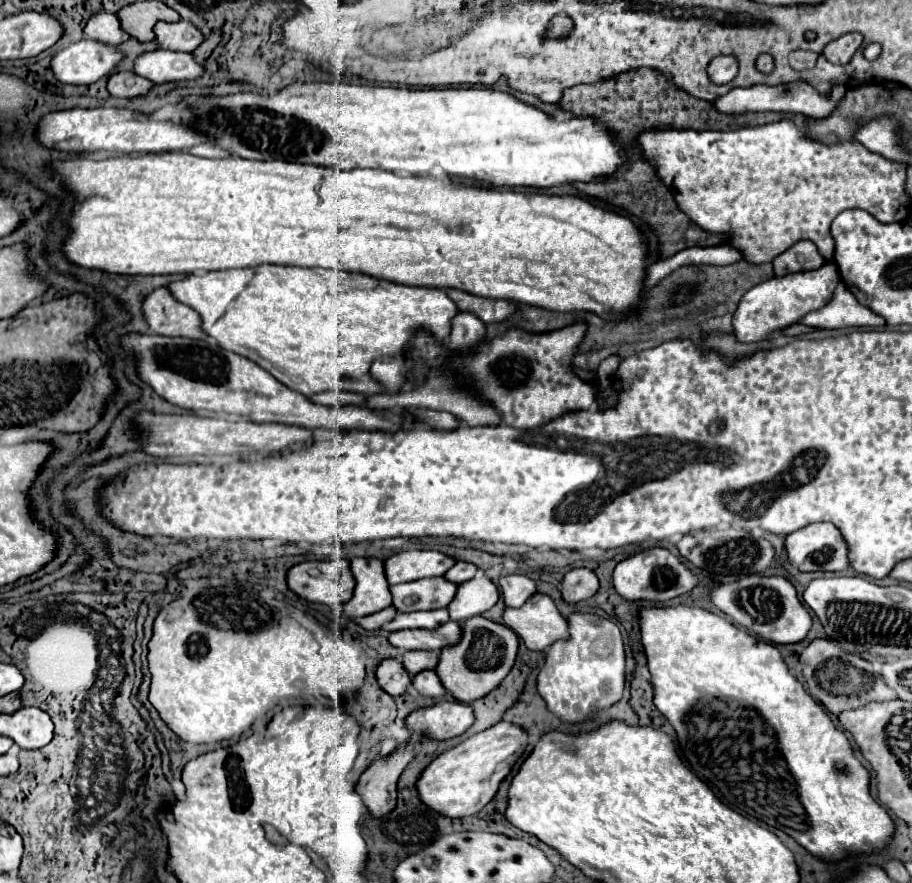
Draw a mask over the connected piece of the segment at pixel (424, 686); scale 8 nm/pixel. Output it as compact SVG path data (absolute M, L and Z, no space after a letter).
M422 670L412 676L412 686L426 698L442 698L446 694L440 678L434 674L434 670Z

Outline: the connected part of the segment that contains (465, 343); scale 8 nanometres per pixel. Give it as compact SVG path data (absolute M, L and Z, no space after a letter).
M470 312L456 314L456 318L452 318L452 332L448 336L448 348L454 352L464 352L480 344L484 340L484 332L486 332L484 322L480 322L480 318L476 318L474 314Z

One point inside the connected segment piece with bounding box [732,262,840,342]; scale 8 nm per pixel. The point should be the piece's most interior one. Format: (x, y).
(775, 304)

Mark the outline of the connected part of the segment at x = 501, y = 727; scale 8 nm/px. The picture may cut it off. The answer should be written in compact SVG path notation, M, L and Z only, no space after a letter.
M498 722L496 726L470 736L466 742L436 756L416 780L420 800L446 818L464 818L478 814L496 794L500 782L510 772L516 758L524 752L526 734L520 726Z

